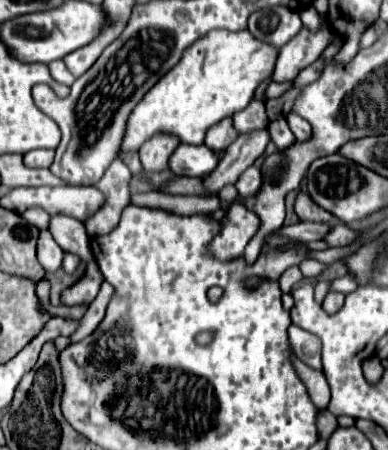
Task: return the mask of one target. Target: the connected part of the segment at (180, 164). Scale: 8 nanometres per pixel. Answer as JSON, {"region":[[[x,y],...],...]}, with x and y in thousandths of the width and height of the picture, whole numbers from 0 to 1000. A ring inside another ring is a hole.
{"region":[[[464,320],[438,356],[438,378],[459,391],[526,396],[562,373],[562,360],[567,360],[562,342],[526,320],[515,324]]]}

